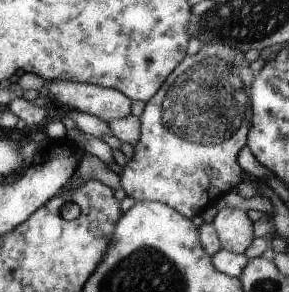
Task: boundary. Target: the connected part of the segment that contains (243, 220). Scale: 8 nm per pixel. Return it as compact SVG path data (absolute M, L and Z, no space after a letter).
M225 207L217 211L212 221L223 249L243 255L256 237L254 222L247 211Z

